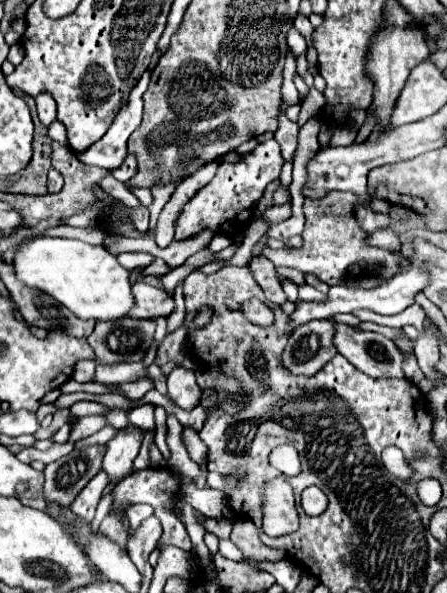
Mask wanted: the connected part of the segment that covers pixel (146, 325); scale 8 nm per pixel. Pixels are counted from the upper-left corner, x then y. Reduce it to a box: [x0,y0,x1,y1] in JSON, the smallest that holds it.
[87,318,155,364]

